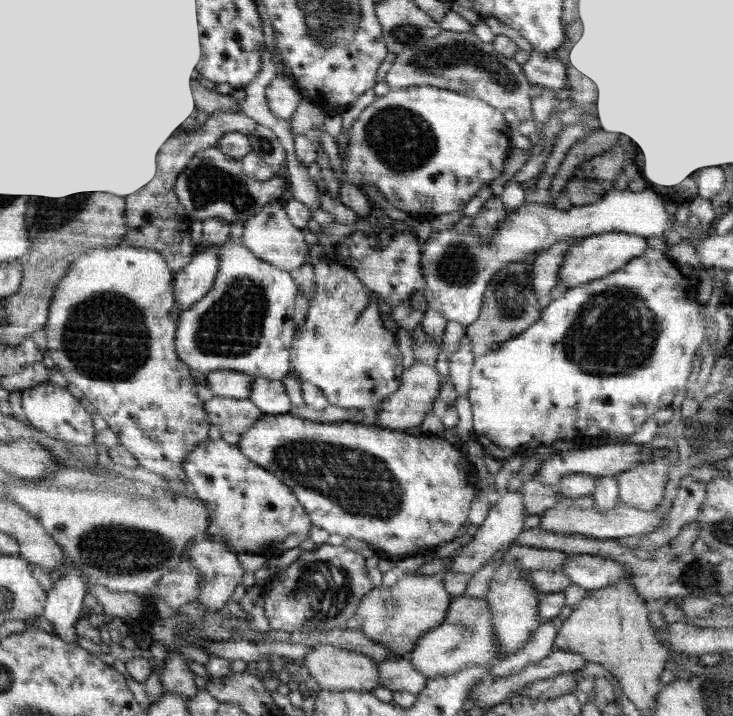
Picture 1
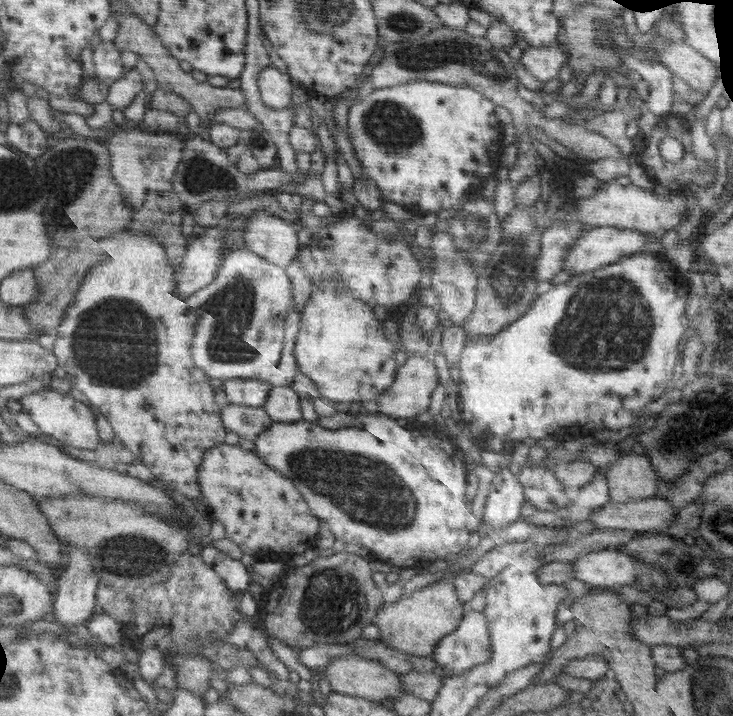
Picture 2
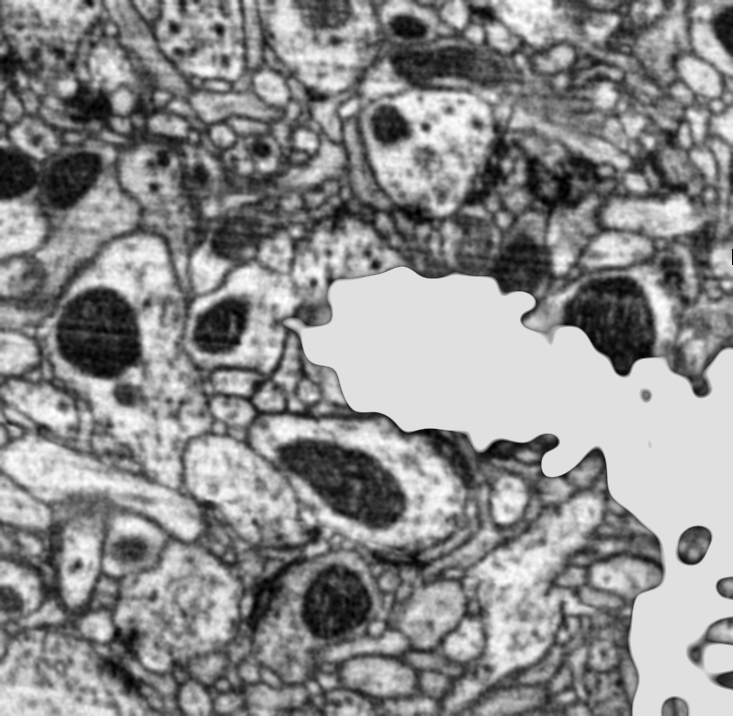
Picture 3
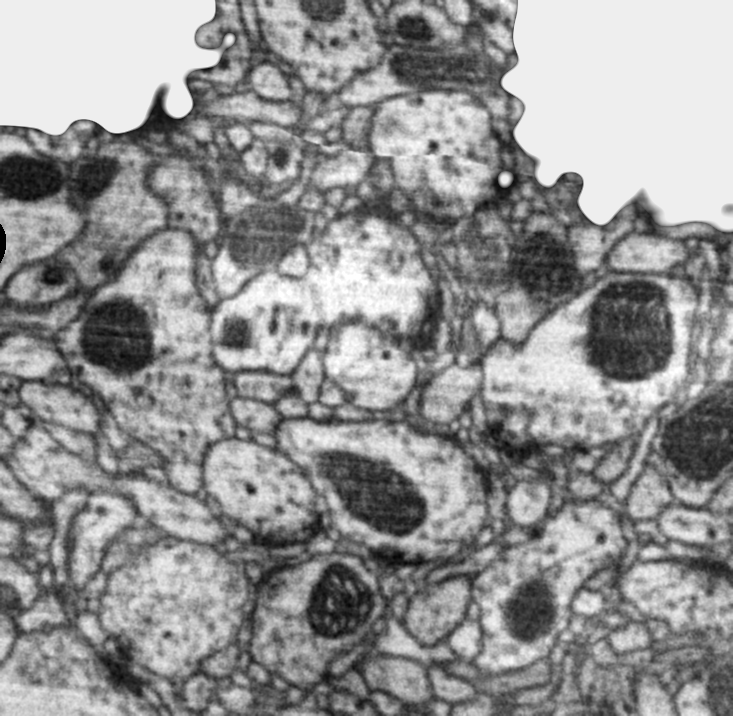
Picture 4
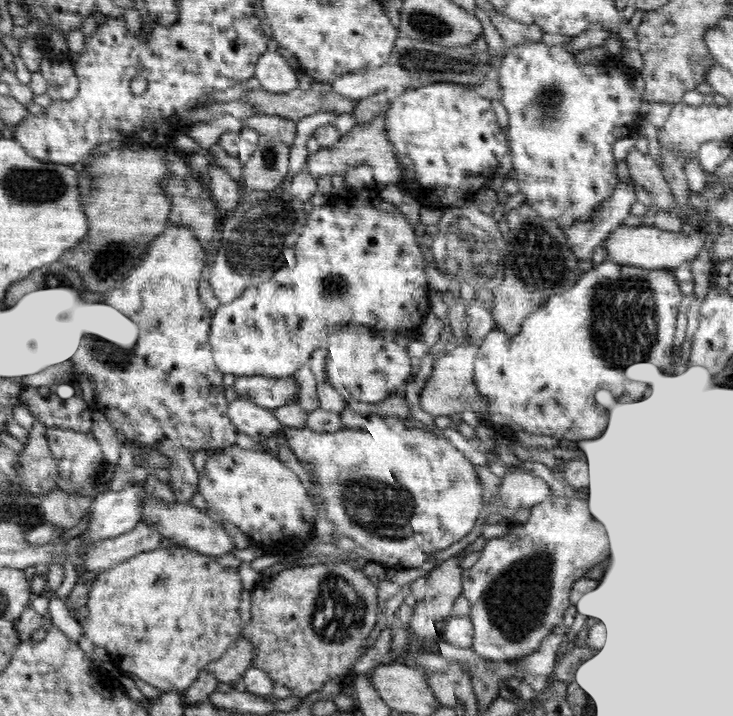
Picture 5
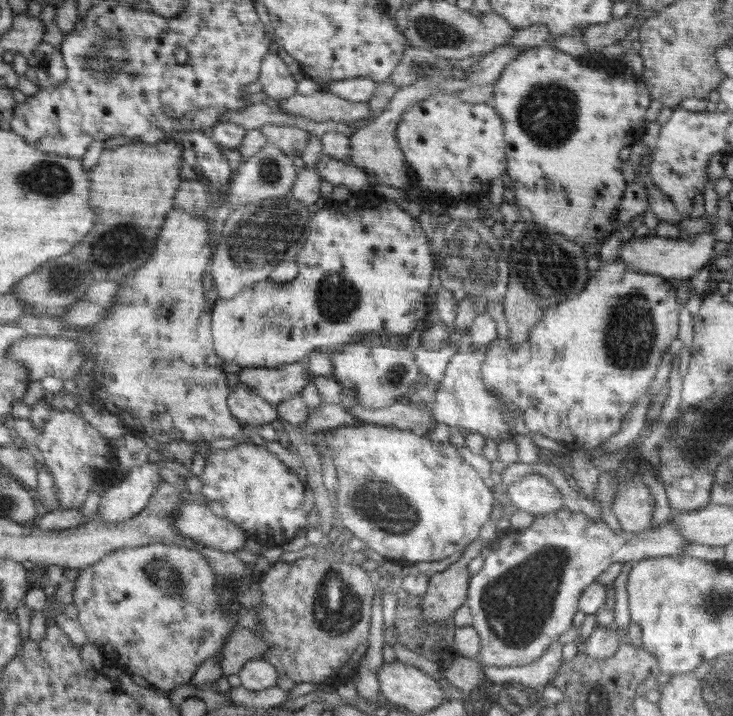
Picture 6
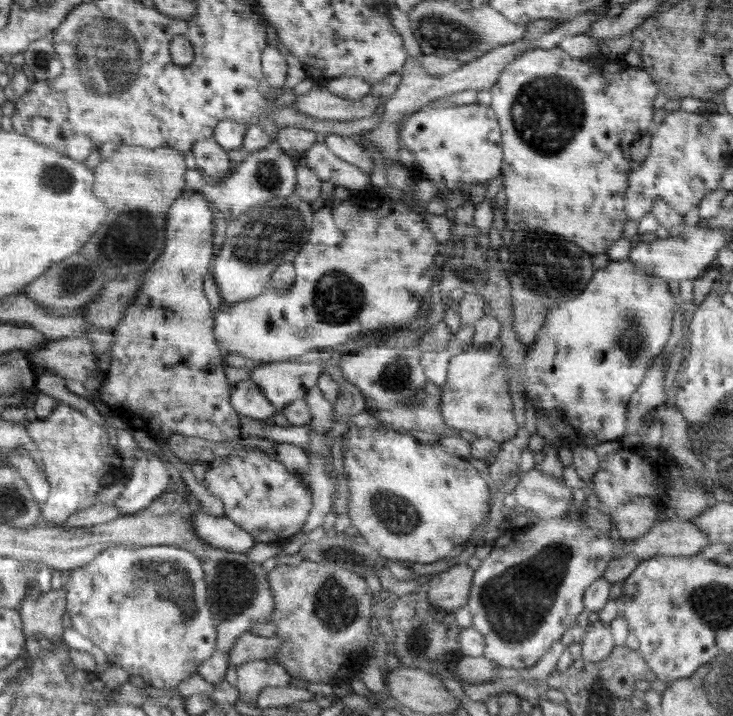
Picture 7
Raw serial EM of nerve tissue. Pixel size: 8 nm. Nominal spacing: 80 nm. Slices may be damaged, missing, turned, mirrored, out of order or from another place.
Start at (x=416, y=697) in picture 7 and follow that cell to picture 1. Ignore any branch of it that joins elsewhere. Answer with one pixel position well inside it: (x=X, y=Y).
(x=333, y=669)

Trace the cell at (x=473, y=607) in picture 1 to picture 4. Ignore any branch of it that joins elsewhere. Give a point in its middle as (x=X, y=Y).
(x=466, y=641)

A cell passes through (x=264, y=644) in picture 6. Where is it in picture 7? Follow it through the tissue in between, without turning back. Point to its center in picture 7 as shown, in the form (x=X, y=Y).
(x=250, y=647)

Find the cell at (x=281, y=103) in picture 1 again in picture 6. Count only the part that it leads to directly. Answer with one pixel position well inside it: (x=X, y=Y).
(x=277, y=81)

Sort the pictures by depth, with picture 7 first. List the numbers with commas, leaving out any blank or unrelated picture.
7, 6, 5, 4, 3, 2, 1

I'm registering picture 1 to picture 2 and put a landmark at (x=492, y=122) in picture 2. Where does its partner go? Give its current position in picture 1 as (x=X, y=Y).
(x=501, y=129)

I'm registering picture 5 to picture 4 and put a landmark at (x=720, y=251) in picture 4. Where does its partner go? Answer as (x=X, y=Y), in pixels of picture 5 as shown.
(x=708, y=243)

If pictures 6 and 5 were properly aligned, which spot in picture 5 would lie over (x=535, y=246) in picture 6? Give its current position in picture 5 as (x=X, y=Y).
(x=532, y=239)

